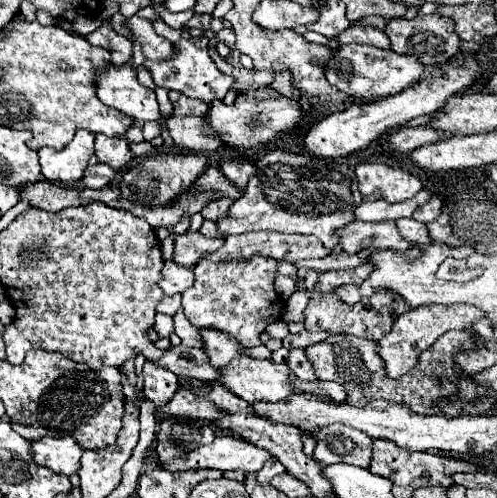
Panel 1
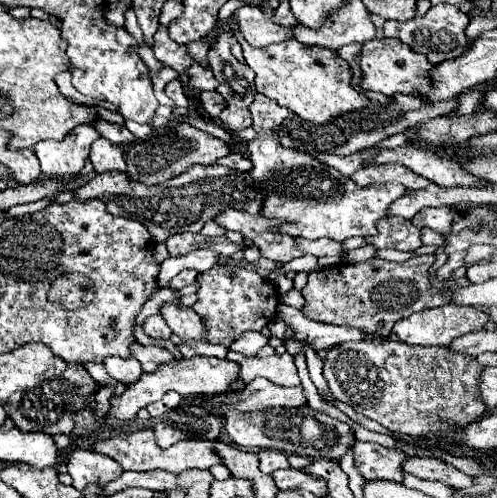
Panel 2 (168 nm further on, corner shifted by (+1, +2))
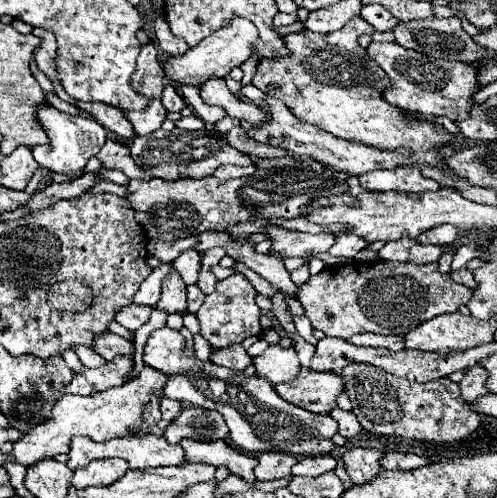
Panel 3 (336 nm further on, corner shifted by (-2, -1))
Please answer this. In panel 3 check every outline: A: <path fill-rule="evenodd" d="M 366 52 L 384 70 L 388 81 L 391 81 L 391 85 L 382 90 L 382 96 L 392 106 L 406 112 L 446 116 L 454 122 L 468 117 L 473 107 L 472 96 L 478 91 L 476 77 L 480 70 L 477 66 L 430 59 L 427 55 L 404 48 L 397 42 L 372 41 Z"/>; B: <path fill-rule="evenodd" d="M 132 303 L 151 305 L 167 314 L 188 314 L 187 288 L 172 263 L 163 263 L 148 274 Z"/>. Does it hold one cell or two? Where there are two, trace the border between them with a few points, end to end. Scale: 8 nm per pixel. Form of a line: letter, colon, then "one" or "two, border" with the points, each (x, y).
A: one
B: two, border (174, 272), (162, 282), (156, 306)

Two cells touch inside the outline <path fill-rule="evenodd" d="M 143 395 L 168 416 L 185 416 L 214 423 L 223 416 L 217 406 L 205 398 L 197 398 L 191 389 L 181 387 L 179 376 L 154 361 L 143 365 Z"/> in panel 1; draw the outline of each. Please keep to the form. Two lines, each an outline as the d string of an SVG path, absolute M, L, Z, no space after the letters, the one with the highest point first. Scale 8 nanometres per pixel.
M145 361L141 377L143 377L143 395L158 409L160 405L173 398L173 394L181 388L179 376L154 361Z
M179 388L167 403L160 405L160 411L168 416L185 416L192 419L202 419L214 423L223 416L217 406L205 398L197 398L191 389Z

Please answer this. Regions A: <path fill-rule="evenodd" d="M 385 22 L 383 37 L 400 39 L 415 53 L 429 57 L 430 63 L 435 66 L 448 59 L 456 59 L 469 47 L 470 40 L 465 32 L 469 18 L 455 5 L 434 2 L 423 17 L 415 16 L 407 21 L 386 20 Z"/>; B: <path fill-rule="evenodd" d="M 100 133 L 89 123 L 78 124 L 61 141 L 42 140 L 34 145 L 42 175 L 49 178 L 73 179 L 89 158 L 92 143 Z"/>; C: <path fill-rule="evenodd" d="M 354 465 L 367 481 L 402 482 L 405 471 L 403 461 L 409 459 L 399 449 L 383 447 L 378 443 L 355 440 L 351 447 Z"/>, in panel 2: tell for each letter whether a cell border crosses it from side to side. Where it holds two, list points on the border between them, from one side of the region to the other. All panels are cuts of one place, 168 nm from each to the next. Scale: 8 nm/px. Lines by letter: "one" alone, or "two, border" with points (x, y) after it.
A: one
B: one
C: one

